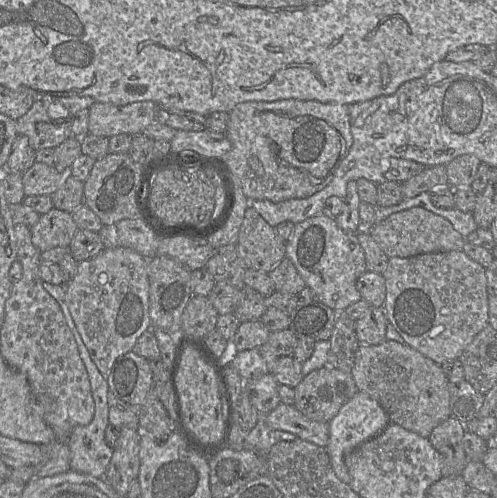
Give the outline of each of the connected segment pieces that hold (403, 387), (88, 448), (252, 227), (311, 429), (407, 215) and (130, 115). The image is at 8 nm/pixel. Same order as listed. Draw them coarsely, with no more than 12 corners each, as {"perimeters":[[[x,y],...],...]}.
{"perimeters":[[[361,345],[352,376],[391,423],[428,438],[451,417],[441,365]],[[43,281],[58,302],[88,373],[95,413],[66,439],[70,469],[104,478],[114,449],[105,442],[109,388],[72,319],[65,285]],[[249,205],[237,247],[247,268],[269,272],[286,241]],[[281,402],[263,415],[271,429],[294,433],[320,447],[329,442],[328,423],[307,418]],[[422,207],[364,227],[389,258],[462,250],[450,221]],[[153,101],[94,102],[88,133],[140,134],[154,122]]]}

